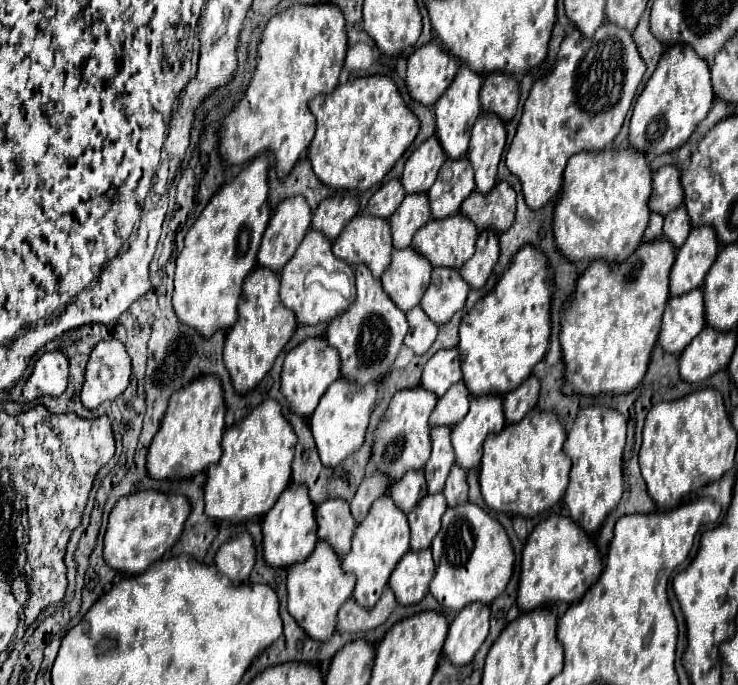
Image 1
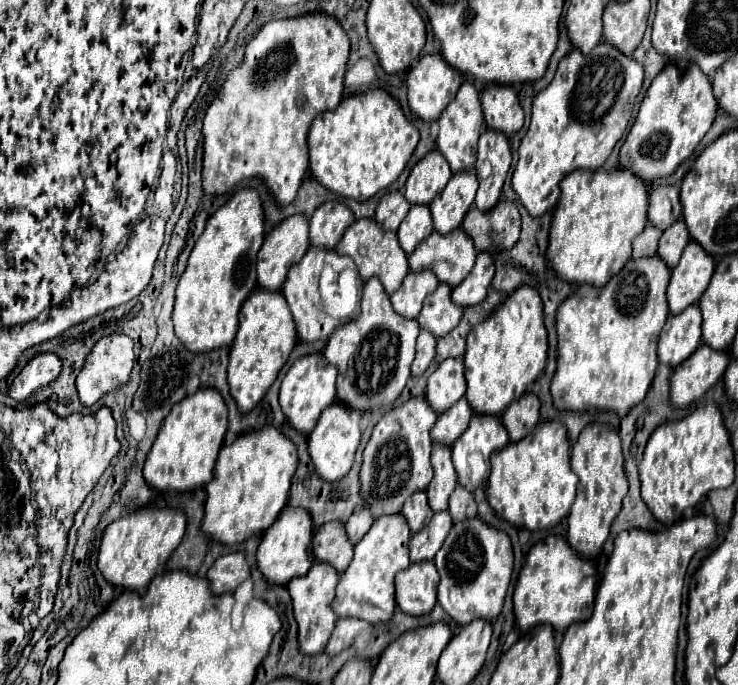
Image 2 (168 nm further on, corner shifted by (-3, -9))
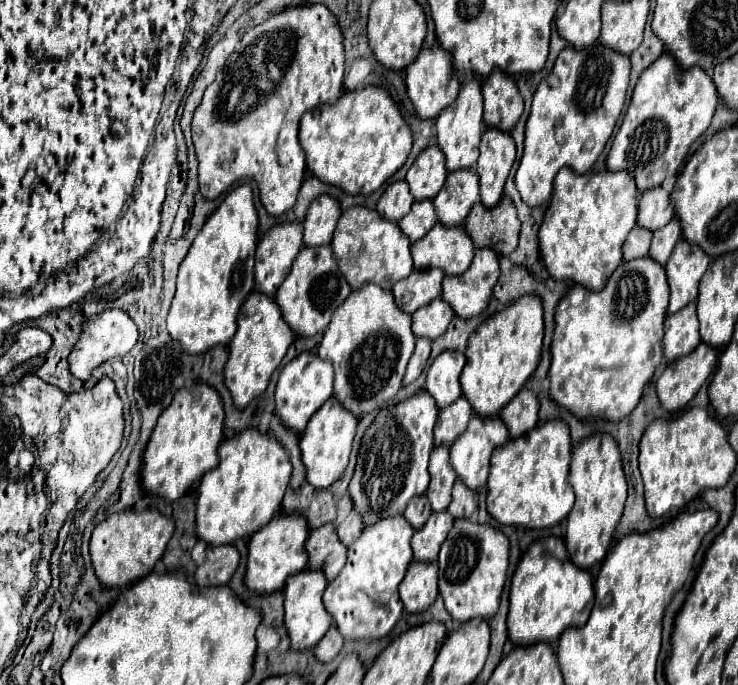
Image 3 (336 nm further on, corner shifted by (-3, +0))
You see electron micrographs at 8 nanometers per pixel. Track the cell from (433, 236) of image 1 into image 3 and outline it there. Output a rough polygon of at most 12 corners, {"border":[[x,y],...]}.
{"border":[[435,224],[411,248],[415,268],[463,274],[475,246],[463,228]]}

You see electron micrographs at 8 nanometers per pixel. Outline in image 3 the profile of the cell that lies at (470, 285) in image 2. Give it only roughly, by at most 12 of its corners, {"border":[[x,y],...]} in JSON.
{"border":[[491,248],[471,268],[445,276],[441,298],[457,316],[487,310],[501,274]]}

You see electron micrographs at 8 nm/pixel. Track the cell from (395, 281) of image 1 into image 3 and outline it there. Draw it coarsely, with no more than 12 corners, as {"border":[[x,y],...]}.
{"border":[[439,268],[413,270],[391,292],[413,314],[441,294]]}

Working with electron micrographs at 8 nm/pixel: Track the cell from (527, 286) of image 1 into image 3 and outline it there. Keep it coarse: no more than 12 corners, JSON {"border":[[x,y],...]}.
{"border":[[515,300],[469,338],[461,390],[499,416],[539,364],[543,306]]}

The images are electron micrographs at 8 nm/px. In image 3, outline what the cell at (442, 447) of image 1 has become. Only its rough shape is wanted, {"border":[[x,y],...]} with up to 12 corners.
{"border":[[435,446],[427,498],[433,512],[451,504],[457,480],[449,448]]}

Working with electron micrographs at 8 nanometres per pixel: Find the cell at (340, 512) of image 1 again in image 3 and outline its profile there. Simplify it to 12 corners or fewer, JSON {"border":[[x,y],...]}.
{"border":[[333,524],[305,542],[309,568],[329,582],[345,566],[347,546]]}

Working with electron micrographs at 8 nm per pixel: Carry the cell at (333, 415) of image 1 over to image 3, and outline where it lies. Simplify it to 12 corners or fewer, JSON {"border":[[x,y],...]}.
{"border":[[335,398],[299,444],[307,482],[327,488],[349,464],[357,418]]}

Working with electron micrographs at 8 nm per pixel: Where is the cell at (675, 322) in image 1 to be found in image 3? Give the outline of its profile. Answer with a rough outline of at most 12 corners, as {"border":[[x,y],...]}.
{"border":[[695,302],[665,318],[663,354],[673,362],[701,342]]}

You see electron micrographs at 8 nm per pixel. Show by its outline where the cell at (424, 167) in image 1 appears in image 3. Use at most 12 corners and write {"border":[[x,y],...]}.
{"border":[[425,148],[407,172],[415,200],[433,200],[445,184],[445,156]]}

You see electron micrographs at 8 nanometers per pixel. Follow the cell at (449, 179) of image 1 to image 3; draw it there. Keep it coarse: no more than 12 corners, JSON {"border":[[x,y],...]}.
{"border":[[471,170],[447,174],[433,204],[443,226],[463,226],[479,198]]}

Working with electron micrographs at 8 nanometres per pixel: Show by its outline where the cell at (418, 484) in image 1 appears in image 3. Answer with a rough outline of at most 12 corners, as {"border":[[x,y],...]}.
{"border":[[415,496],[403,516],[419,530],[431,516],[427,496]]}

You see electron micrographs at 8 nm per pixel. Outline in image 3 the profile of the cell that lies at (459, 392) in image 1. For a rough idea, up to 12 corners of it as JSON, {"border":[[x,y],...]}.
{"border":[[465,396],[443,408],[435,446],[451,446],[467,430],[473,408]]}

